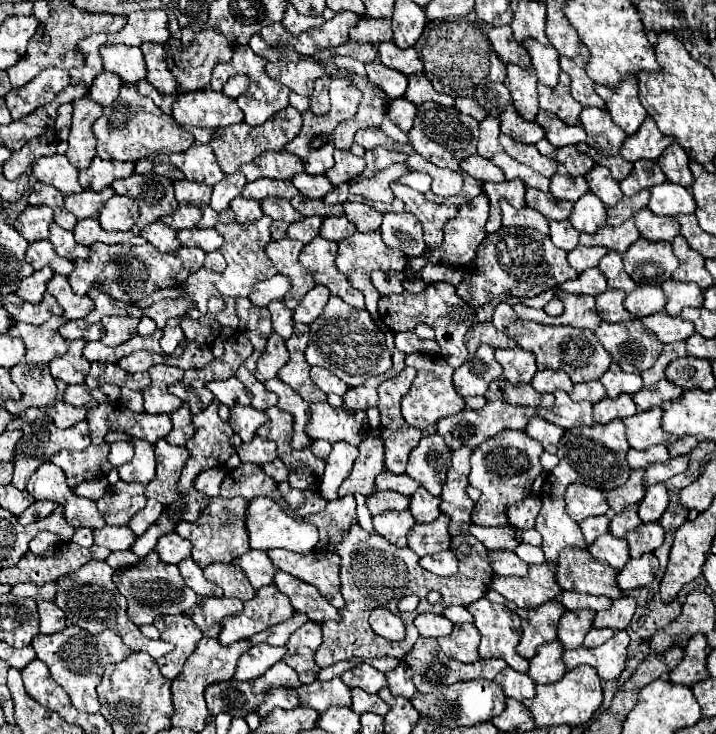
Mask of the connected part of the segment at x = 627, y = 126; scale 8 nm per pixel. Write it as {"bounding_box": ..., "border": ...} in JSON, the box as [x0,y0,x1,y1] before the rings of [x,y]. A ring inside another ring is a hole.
{"bounding_box":[595,78,647,136],"border":[[[625,78],[617,88],[595,86],[595,90],[605,100],[613,122],[623,128],[629,136],[633,136],[641,122],[647,118],[647,110],[637,98],[637,78]]]}

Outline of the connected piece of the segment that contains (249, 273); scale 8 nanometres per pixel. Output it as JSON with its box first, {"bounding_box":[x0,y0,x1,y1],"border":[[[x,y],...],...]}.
{"bounding_box":[215,216,277,298],"border":[[[263,216],[255,222],[247,222],[247,224],[237,224],[237,222],[231,222],[231,224],[219,224],[215,226],[215,230],[223,236],[223,246],[221,246],[221,254],[225,256],[227,260],[227,268],[225,272],[221,274],[221,280],[217,282],[217,290],[223,294],[223,296],[233,296],[233,298],[245,298],[249,296],[251,288],[261,282],[261,280],[267,280],[271,276],[277,274],[275,270],[275,264],[267,258],[265,254],[265,246],[267,242],[271,240],[271,218],[269,216]]]}

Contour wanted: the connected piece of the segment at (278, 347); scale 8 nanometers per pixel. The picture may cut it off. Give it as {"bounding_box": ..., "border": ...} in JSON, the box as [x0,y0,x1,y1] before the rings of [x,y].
{"bounding_box":[255,334,289,382],"border":[[[271,334],[271,338],[267,340],[267,348],[265,352],[259,356],[257,360],[257,372],[255,378],[259,382],[265,382],[269,378],[275,378],[279,368],[289,360],[289,352],[285,348],[285,340],[279,334]]]}

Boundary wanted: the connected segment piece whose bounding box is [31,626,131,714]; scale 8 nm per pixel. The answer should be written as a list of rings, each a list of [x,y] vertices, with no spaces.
[[[67,626],[65,630],[55,634],[37,634],[31,646],[35,648],[37,658],[49,666],[55,682],[69,694],[75,708],[87,714],[99,712],[95,688],[101,680],[103,666],[109,662],[119,662],[131,652],[115,632],[105,630],[101,634],[89,634],[85,630],[79,630],[79,626]]]

